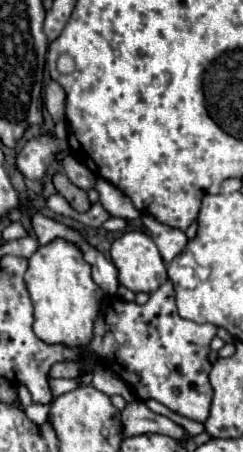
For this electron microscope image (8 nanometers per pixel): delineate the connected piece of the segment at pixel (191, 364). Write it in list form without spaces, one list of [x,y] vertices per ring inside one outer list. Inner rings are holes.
[[[166,281],[158,291],[150,293],[146,305],[122,299],[114,299],[112,303],[104,301],[94,323],[94,339],[86,349],[112,363],[114,369],[120,369],[114,373],[132,385],[132,391],[140,401],[154,399],[182,417],[204,423],[214,395],[208,381],[212,369],[208,353],[214,335],[214,325],[198,325],[178,315],[174,287]]]

